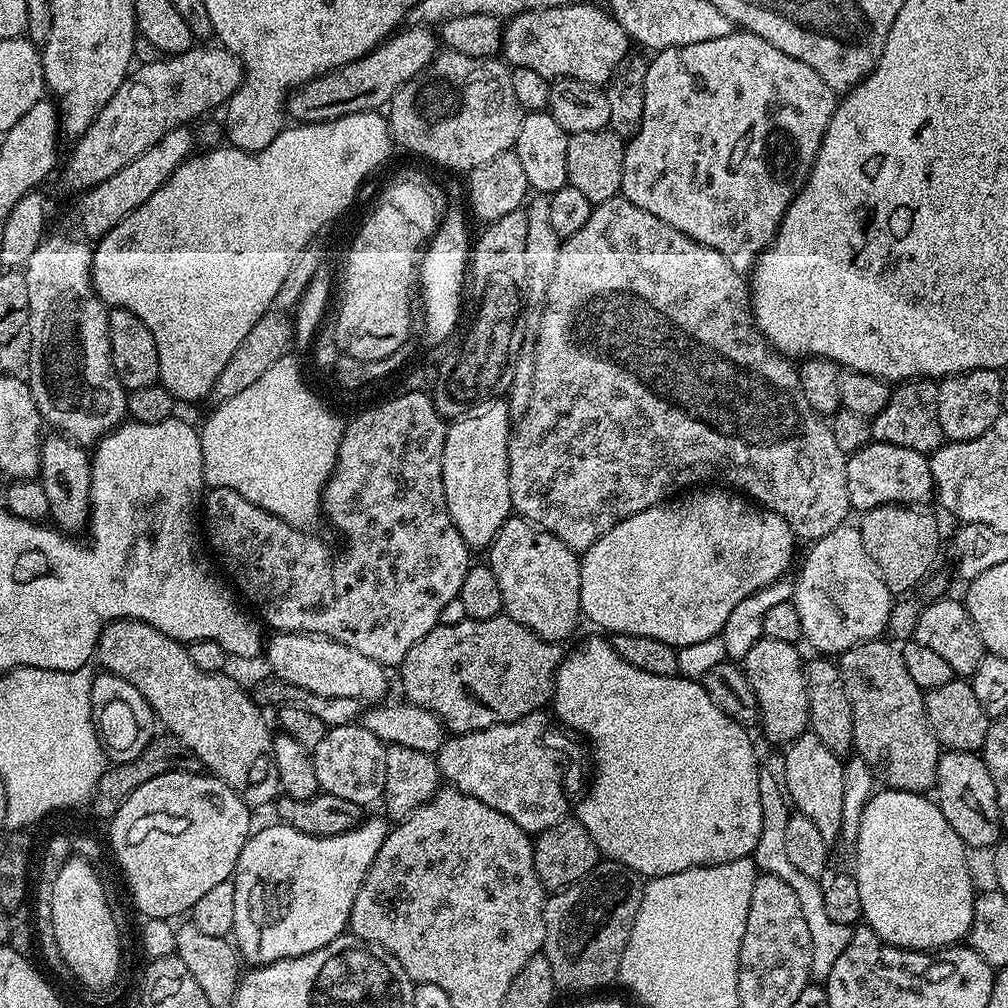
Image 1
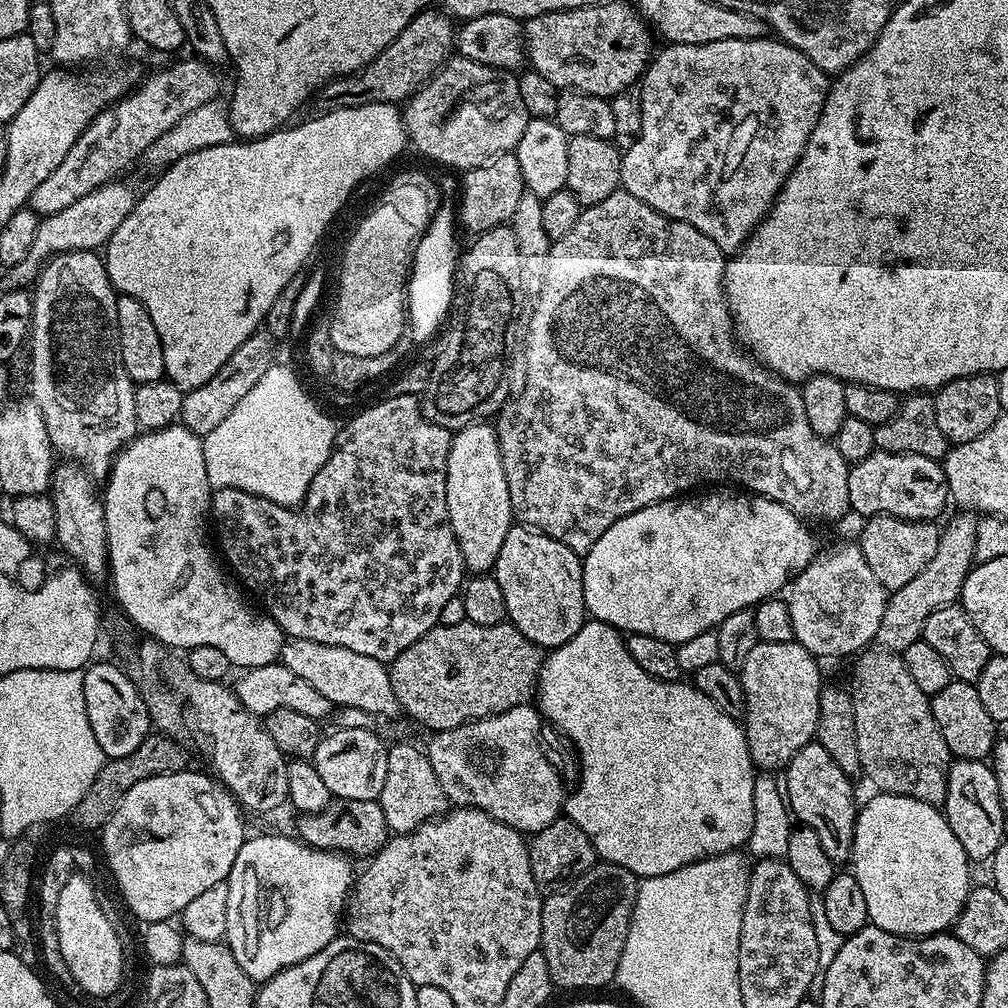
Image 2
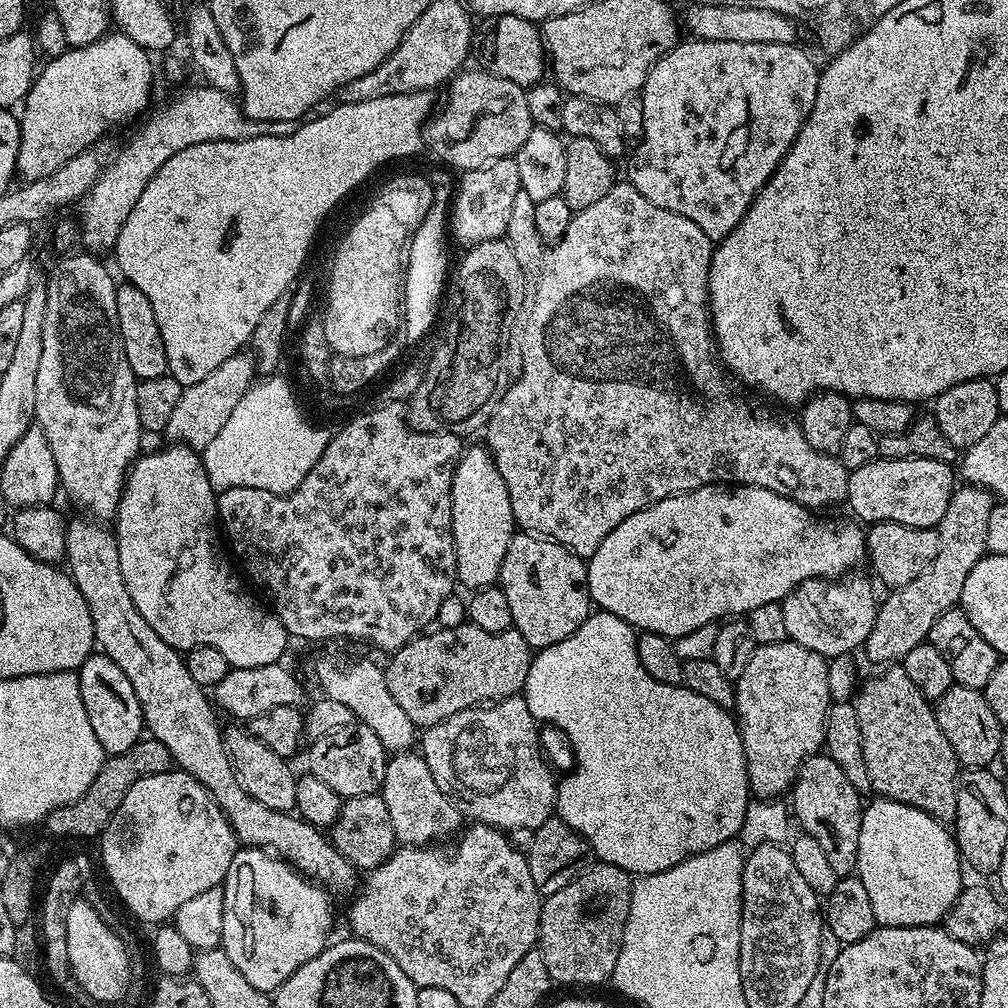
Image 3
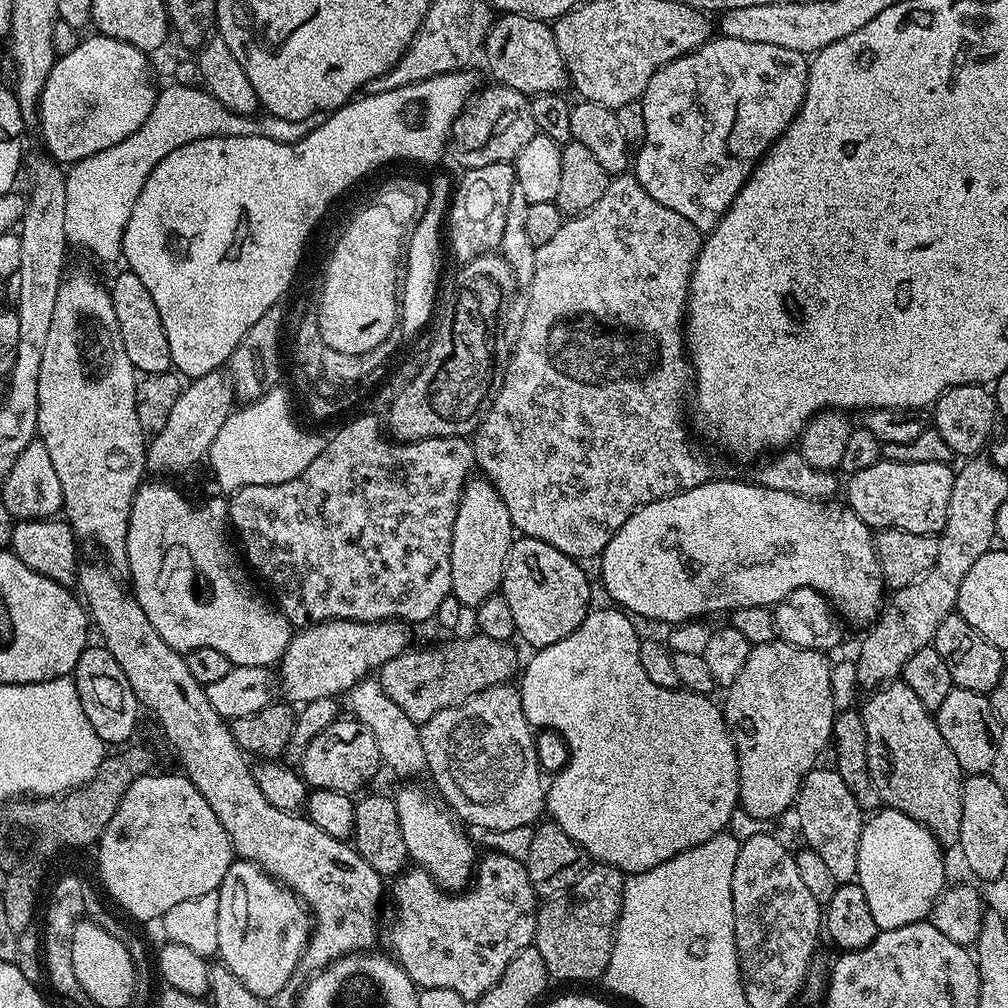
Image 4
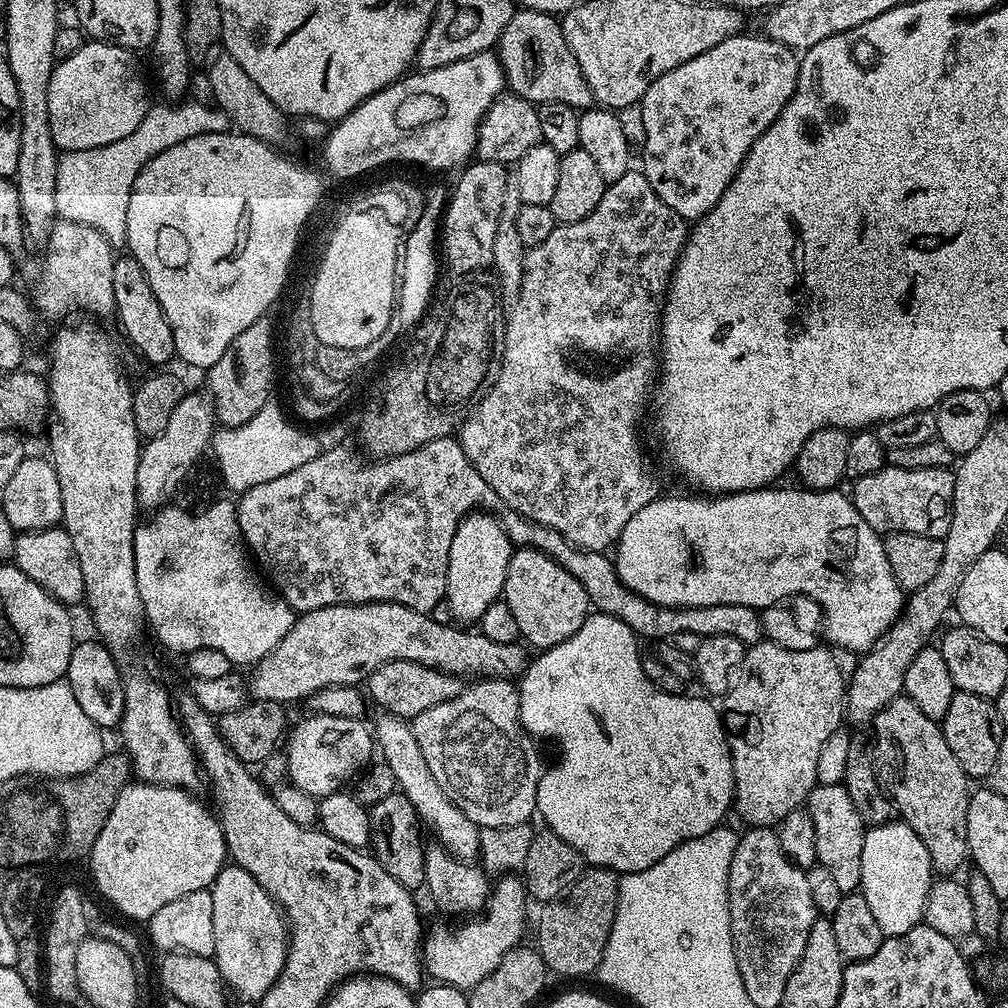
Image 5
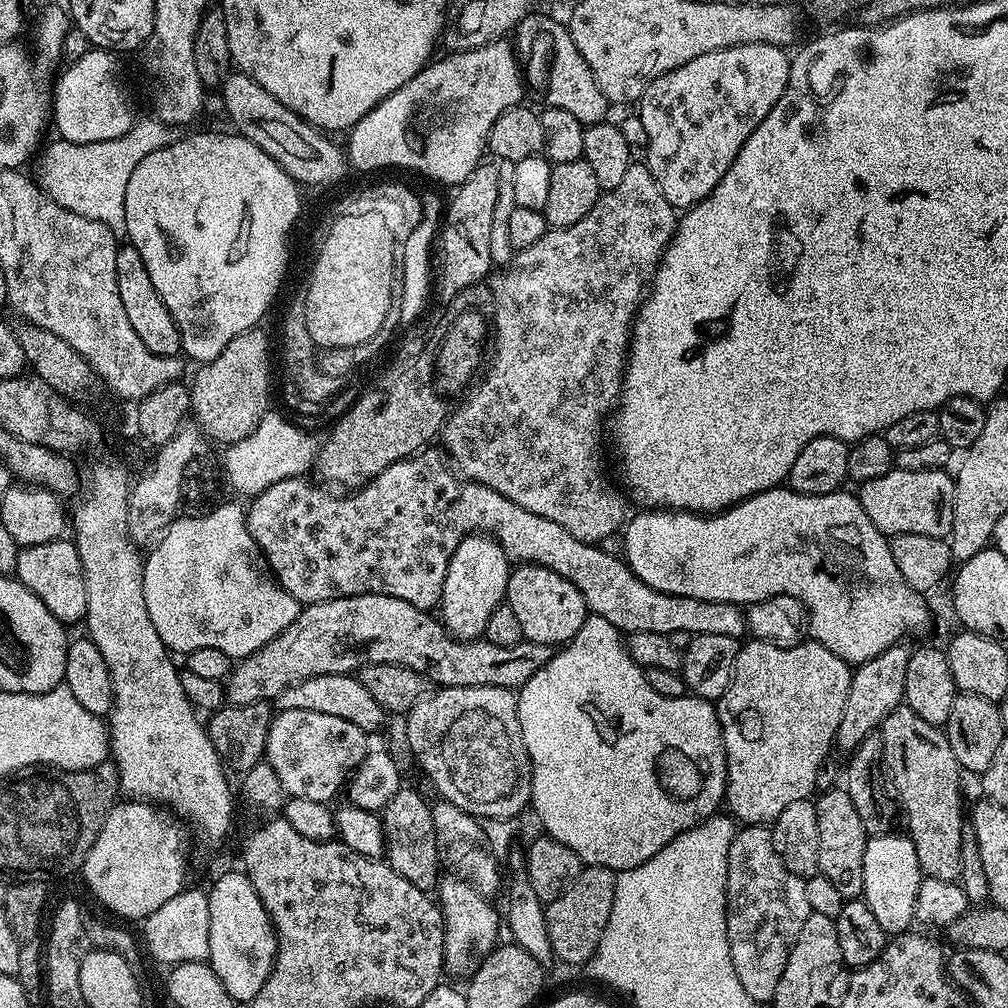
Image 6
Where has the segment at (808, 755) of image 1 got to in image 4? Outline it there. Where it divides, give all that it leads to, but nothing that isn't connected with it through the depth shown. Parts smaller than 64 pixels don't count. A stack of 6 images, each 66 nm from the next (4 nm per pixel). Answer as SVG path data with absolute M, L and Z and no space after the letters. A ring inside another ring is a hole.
M817 766L806 774L800 795L796 797L795 812L800 819L803 843L824 859L837 885L853 883L858 870L858 842L862 838L866 813L858 806L854 794L850 794L850 786L842 782L835 767Z

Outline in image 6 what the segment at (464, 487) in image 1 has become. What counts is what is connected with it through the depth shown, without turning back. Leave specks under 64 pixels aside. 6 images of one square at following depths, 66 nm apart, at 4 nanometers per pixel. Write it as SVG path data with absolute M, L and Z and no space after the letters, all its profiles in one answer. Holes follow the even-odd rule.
M473 534L460 543L450 558L446 582L438 605L438 616L448 633L458 640L483 637L486 622L508 594L510 561L498 541L487 534Z

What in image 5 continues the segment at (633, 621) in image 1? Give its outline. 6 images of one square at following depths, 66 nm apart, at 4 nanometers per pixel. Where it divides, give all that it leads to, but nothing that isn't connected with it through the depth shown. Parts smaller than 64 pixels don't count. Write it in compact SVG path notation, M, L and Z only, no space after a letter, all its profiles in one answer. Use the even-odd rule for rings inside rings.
M769 486L756 488L753 492L730 492L727 494L688 494L692 496L668 496L657 498L630 522L626 522L626 530L622 530L619 540L614 545L614 563L616 573L620 581L629 588L631 592L637 592L642 598L658 605L670 606L671 608L693 608L694 606L722 606L723 604L741 604L750 606L757 610L771 608L779 605L783 596L796 596L795 598L807 597L813 600L822 613L822 632L829 645L837 644L840 648L849 648L855 654L863 654L875 646L890 630L890 626L899 618L904 611L906 593L894 578L894 570L890 570L890 562L886 562L886 550L881 533L875 532L858 514L856 507L852 505L851 499L844 496L840 490L829 490L827 492L813 492L803 486L796 488L780 488L781 486Z

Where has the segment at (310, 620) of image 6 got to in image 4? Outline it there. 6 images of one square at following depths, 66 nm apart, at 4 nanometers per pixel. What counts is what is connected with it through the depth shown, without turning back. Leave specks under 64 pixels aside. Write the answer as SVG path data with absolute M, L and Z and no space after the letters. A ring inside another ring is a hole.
M324 620L321 624L309 624L307 628L299 629L286 646L284 657L278 661L278 688L284 691L283 699L303 706L316 698L343 697L359 680L371 677L381 664L409 651L408 631L409 625L399 620L380 620L376 624L357 620Z

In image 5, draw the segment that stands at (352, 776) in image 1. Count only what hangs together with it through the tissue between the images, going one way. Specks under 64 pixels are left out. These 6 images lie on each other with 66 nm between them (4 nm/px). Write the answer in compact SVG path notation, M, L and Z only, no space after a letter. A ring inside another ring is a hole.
M319 714L309 715L309 720L304 720L296 729L293 727L286 736L286 751L288 753L288 777L291 787L302 790L307 796L329 796L332 792L339 792L352 775L363 773L369 767L374 753L374 732L371 727L364 725L363 719L351 720L350 718L334 718Z

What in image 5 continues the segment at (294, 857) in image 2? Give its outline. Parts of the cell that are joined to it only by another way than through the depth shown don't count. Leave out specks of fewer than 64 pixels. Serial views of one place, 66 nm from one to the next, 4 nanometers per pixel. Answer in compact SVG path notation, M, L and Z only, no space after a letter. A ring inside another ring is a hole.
M225 866L211 889L214 898L214 957L220 977L244 1000L258 1002L274 986L288 953L290 935L281 909L246 874L246 870Z

